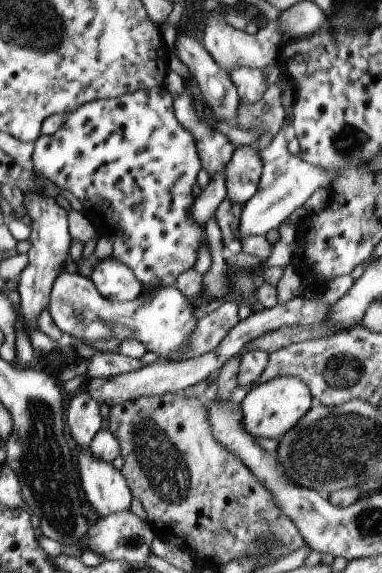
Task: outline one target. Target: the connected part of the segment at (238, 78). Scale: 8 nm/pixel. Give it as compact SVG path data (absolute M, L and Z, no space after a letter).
M239 66L239 68L231 70L229 76L237 88L240 102L245 102L245 104L257 102L264 96L265 90L270 85L265 82L263 72L258 68Z

